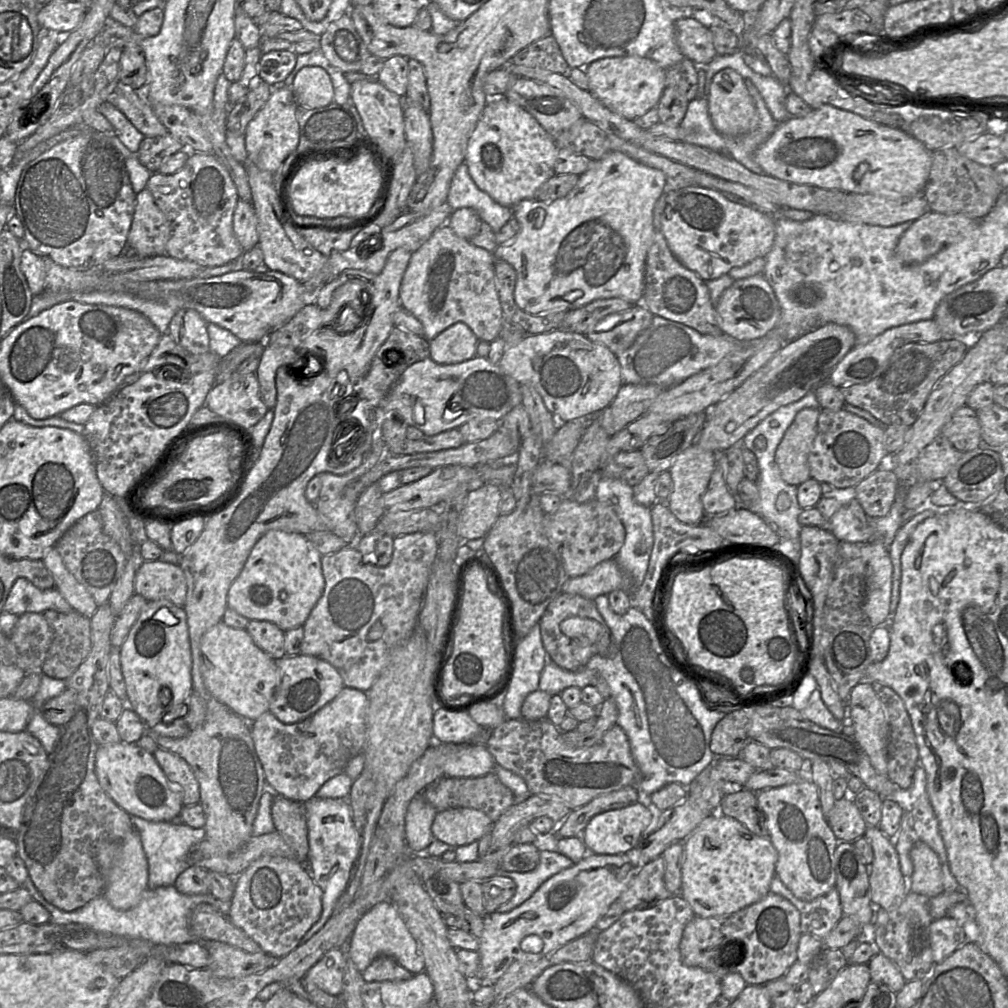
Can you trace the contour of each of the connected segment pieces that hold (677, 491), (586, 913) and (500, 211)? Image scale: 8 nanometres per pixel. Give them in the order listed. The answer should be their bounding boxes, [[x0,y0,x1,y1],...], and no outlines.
[[666,444,715,525],[472,852,642,987],[446,163,513,232]]

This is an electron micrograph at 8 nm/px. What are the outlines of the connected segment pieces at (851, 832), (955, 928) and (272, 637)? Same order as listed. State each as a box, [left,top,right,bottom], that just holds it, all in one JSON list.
[[827,799,868,842],[929,916,967,964],[246,620,286,660]]

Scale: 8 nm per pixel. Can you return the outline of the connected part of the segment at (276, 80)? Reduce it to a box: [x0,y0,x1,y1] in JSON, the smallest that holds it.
[258,50,297,86]

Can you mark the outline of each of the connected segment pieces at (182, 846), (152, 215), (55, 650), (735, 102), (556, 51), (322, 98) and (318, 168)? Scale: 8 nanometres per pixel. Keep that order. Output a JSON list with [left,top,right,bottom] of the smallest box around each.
[[130,815,205,888],[127,187,170,257],[41,609,91,680],[708,68,756,137],[511,34,570,75],[291,66,334,109],[287,151,380,221]]

